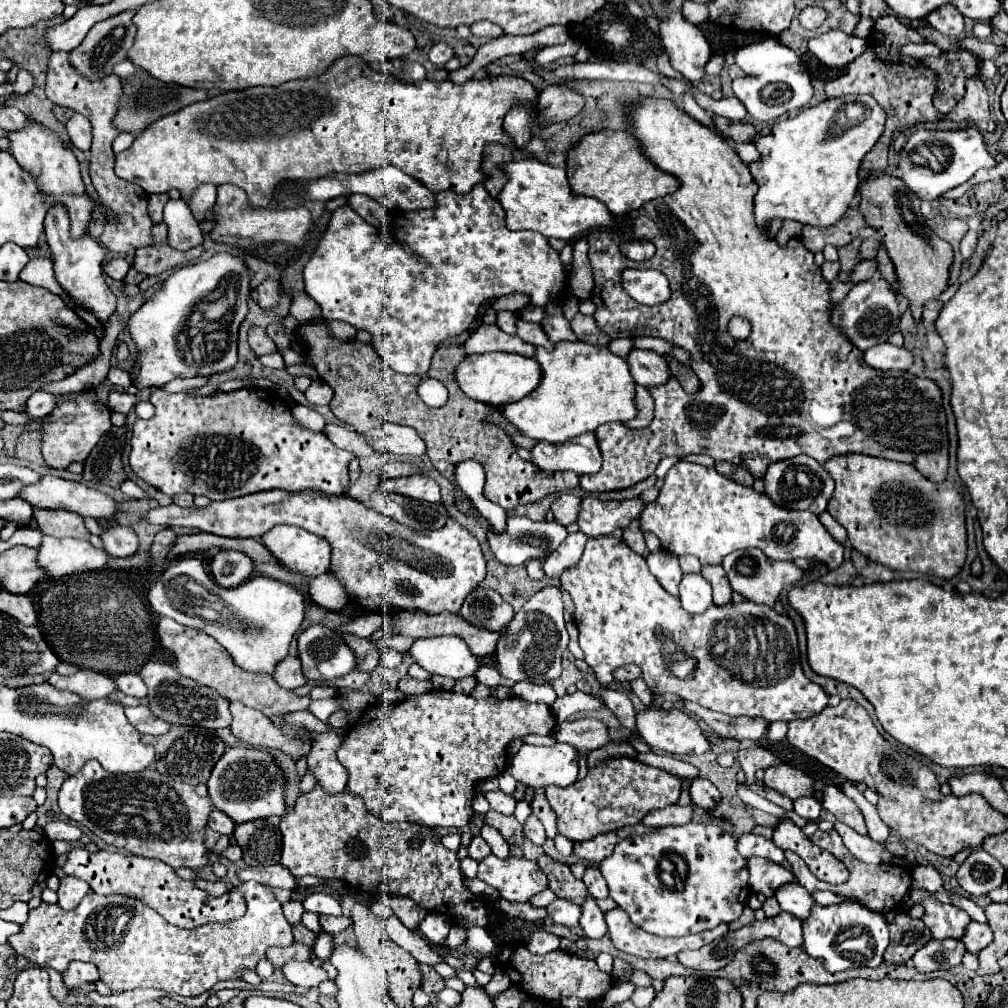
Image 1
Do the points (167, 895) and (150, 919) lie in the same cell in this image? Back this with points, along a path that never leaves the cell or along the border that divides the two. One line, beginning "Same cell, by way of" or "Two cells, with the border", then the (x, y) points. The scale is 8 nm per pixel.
Two cells, with the border (102, 895), (121, 894), (136, 897), (144, 901), (149, 907), (155, 909), (169, 923), (181, 929), (191, 930), (215, 923)

